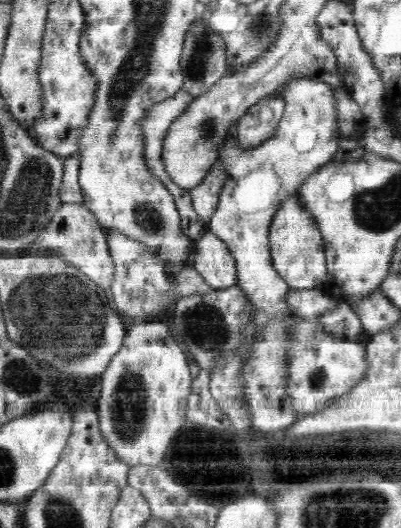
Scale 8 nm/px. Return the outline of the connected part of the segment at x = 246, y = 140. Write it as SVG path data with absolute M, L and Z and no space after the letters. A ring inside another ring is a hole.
M270 96L257 101L243 118L239 119L234 129L234 138L245 152L254 150L275 134L285 112L282 97Z

